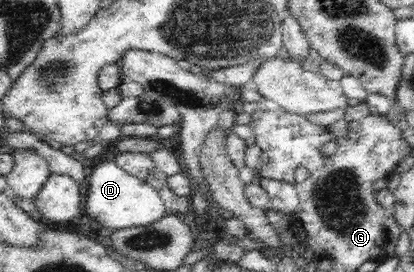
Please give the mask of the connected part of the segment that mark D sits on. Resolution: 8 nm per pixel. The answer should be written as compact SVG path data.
M114 161L99 163L87 177L87 184L89 189L83 213L102 227L119 230L149 225L170 212L156 189L145 180L129 175L129 172L123 171Z

